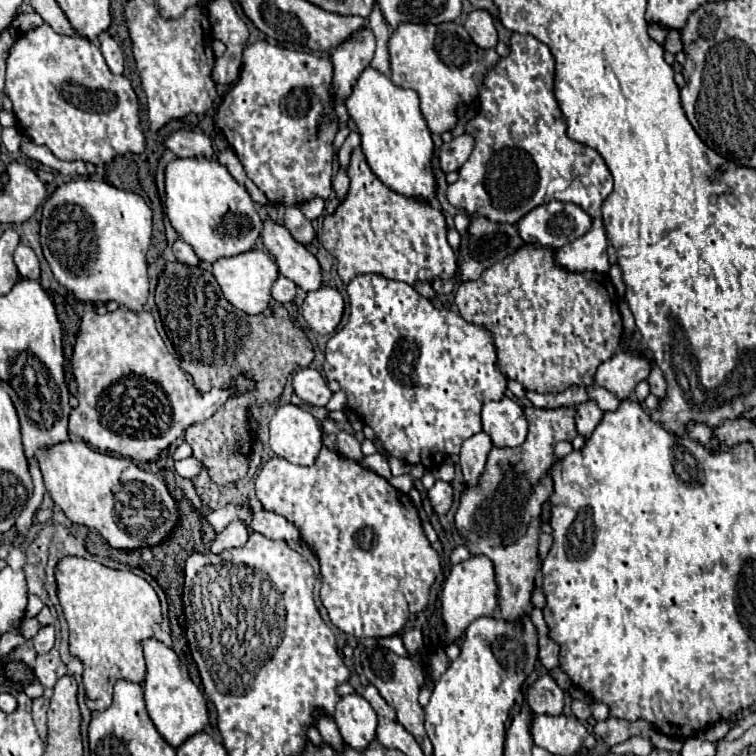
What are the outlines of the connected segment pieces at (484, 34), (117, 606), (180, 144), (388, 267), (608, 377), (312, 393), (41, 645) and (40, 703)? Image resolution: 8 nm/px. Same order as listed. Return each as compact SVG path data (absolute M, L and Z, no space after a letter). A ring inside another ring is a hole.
M472 10L464 22L464 28L480 48L494 48L498 42L494 20L486 10Z
M86 558L60 560L58 568L56 568L56 582L58 582L58 598L60 598L64 616L70 626L70 652L76 658L80 658L84 664L82 678L84 678L84 686L86 686L86 698L92 702L86 706L92 712L102 712L112 704L114 682L130 680L136 684L142 684L146 678L142 642L148 638L154 638L152 626L162 622L158 594L142 576L138 576L134 572L112 570L94 560L86 560Z
M174 132L166 140L166 148L172 150L178 158L190 158L190 156L202 156L202 158L216 158L216 150L212 146L212 140L204 136L202 132Z
M360 146L352 150L346 174L350 178L348 194L340 202L340 206L334 210L334 214L324 216L324 226L322 226L322 236L320 236L322 246L336 258L338 276L344 280L344 284L348 284L358 274L370 274L370 272L382 274L390 280L402 280L410 286L416 282L432 282L436 278L448 280L454 276L456 254L446 240L448 226L446 226L446 220L440 210L432 208L426 202L400 196L400 194L392 192L388 186L384 186L376 178L376 174L370 170Z
M618 350L610 360L598 366L594 374L594 384L610 390L618 400L630 398L630 392L638 382L646 380L650 374L650 362L642 354L628 350Z
M300 368L292 378L292 386L296 396L310 406L326 406L332 398L324 378L314 368Z
M52 624L42 626L40 632L32 638L36 652L38 652L38 654L46 654L46 652L50 652L50 648L54 646L54 638L56 638L56 636L54 636L54 626L52 626Z
M44 696L32 700L32 718L34 718L34 724L36 724L42 740L47 739L47 710L48 702L46 702Z

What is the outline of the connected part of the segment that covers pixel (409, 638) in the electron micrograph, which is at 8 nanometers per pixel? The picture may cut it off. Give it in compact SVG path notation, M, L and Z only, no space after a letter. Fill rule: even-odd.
M408 630L402 634L402 642L404 642L404 648L412 656L414 652L418 652L422 648L422 632L420 630Z

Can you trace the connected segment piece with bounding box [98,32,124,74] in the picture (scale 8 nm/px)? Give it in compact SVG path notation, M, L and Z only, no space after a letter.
M102 34L102 36L98 36L98 40L100 40L100 50L102 50L102 54L104 54L104 58L106 58L106 64L108 64L108 68L114 72L114 74L122 74L122 70L124 70L124 56L122 56L122 50L120 50L120 46L112 40L112 36L110 34Z

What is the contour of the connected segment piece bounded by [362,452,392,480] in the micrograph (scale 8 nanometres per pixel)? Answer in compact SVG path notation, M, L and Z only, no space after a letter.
M376 452L376 454L372 454L372 456L366 456L366 458L362 460L362 466L364 466L364 468L370 468L370 470L374 470L374 472L378 472L378 474L380 474L382 478L386 478L386 480L392 478L388 458L382 456L380 452Z

